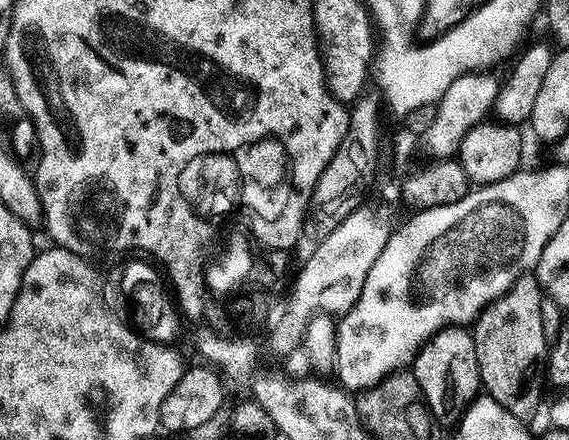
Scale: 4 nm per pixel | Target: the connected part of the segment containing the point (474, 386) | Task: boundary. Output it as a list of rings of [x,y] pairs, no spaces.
[[[448,326],[439,330],[419,352],[410,367],[424,393],[424,401],[437,423],[459,423],[468,406],[481,393],[478,356],[474,352],[474,340],[471,333],[463,326]]]

